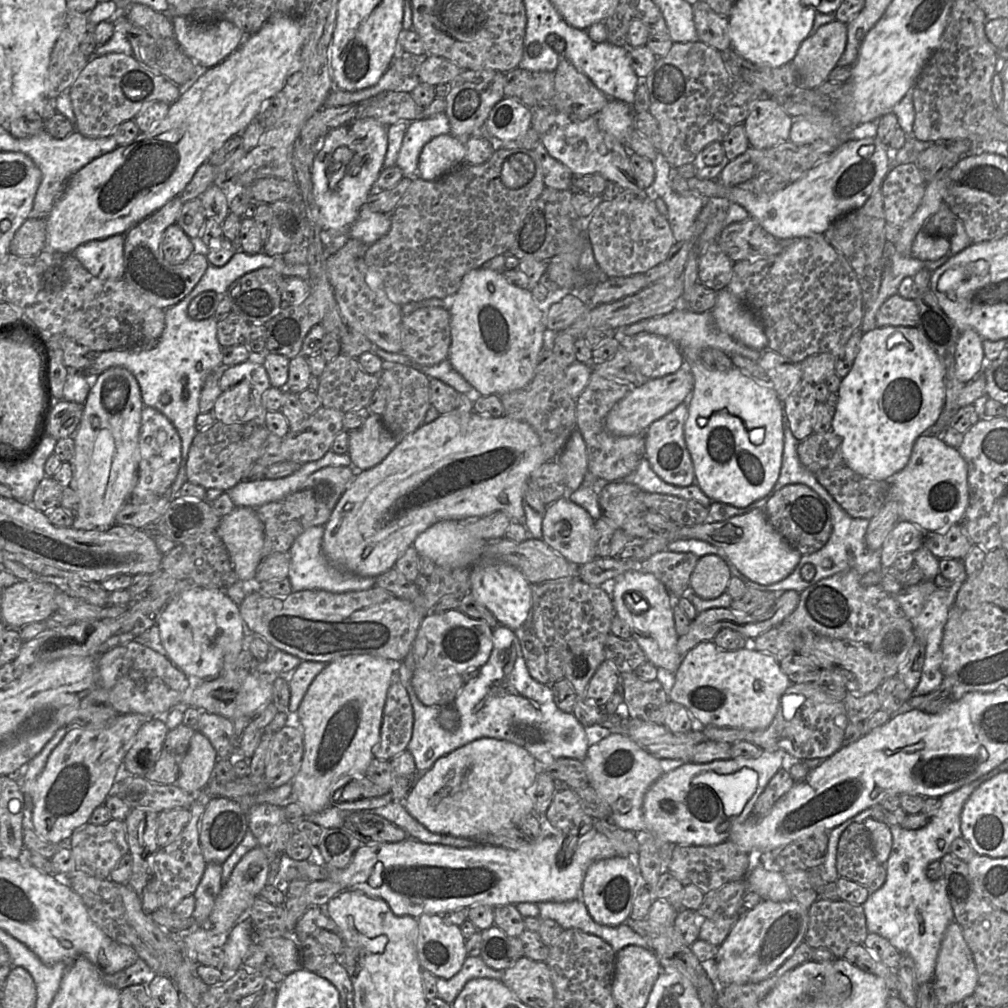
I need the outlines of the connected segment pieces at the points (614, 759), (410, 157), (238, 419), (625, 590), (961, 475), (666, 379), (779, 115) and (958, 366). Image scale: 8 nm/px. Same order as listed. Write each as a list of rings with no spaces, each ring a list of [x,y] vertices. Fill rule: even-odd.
[[[611,732],[589,746],[583,764],[590,786],[608,806],[608,819],[632,832],[647,831],[643,801],[650,786],[664,774],[660,759],[646,752],[624,732]]]
[[[445,112],[414,120],[409,124],[396,162],[404,177],[417,176],[423,147],[431,139],[443,134],[450,134],[450,124]]]
[[[253,355],[248,361],[225,367],[219,381],[220,395],[212,413],[217,421],[231,423],[261,423],[263,424],[266,408],[264,398],[271,387],[269,376],[262,363],[262,355]]]
[[[628,571],[609,584],[609,594],[616,616],[630,627],[634,638],[644,651],[647,660],[657,668],[664,668],[675,674],[684,656],[677,649],[679,635],[675,629],[670,594],[664,584],[653,574],[641,571]],[[631,592],[638,593],[648,603],[648,609],[642,613],[633,612],[625,602],[625,596]]]
[[[935,435],[918,437],[907,465],[892,479],[885,481],[890,485],[890,498],[899,505],[900,520],[911,522],[925,532],[944,531],[960,524],[969,503],[968,465],[957,448],[950,447]]]
[[[683,364],[675,373],[645,382],[643,385],[631,387],[629,393],[609,412],[606,427],[616,436],[633,436],[644,434],[656,420],[673,411],[683,403],[692,392],[694,377],[688,364]]]
[[[762,97],[749,105],[749,113],[743,122],[751,147],[768,149],[789,140],[794,119],[771,97]]]
[[[973,329],[959,335],[955,350],[955,375],[964,383],[970,383],[982,371],[986,363],[983,339]]]

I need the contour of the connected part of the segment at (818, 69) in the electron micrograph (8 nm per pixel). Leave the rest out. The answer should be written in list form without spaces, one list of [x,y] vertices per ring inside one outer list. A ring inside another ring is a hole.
[[[840,21],[822,25],[798,48],[792,61],[800,84],[815,89],[828,80],[847,44],[847,24]]]

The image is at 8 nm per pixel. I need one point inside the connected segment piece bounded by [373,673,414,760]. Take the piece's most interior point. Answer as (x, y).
(397, 724)

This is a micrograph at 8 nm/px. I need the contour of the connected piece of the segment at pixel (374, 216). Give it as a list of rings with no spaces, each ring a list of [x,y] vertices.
[[[363,205],[356,221],[349,227],[347,235],[369,246],[386,235],[390,226],[390,214],[373,212]]]

